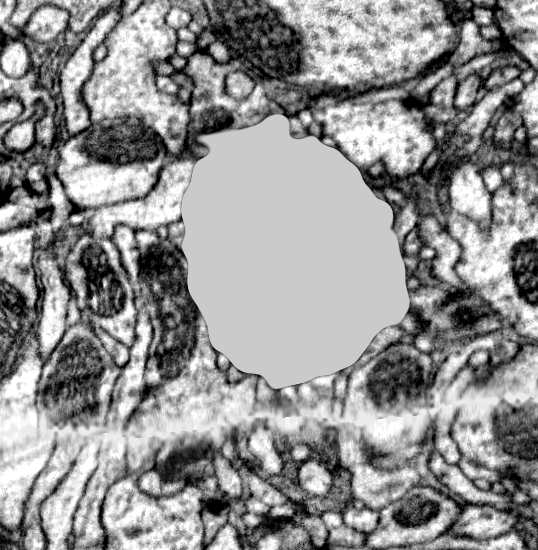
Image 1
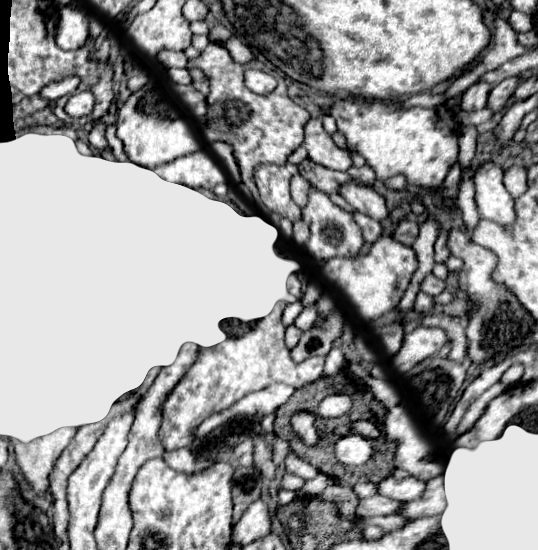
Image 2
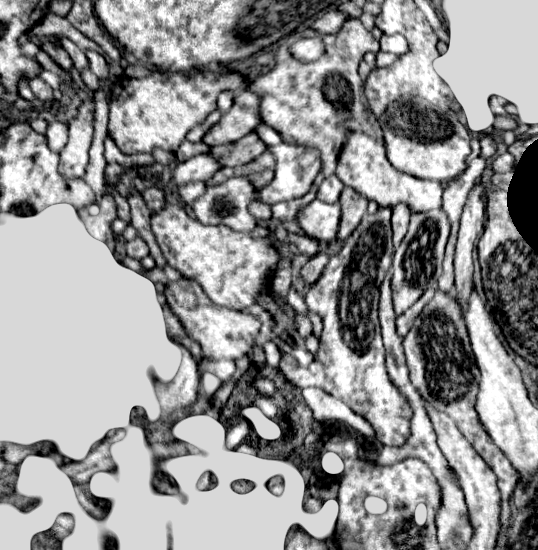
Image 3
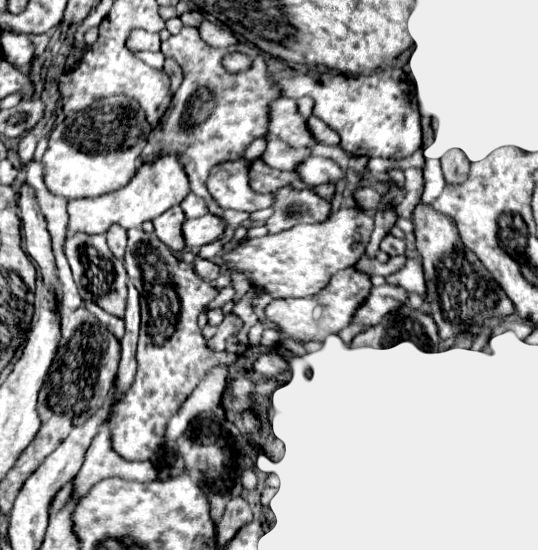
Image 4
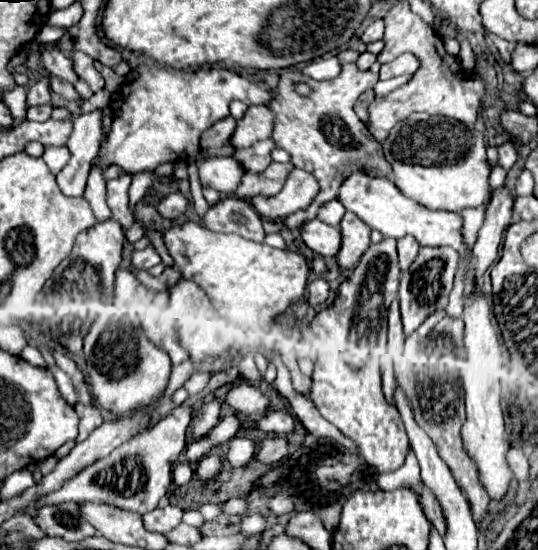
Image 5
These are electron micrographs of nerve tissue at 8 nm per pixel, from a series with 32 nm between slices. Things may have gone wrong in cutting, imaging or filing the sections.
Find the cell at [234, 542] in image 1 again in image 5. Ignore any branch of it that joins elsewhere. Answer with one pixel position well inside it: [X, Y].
[306, 526]

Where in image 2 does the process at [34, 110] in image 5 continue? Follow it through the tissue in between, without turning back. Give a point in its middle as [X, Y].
[536, 132]

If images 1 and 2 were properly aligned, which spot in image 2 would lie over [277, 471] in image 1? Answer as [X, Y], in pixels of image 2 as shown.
[314, 447]

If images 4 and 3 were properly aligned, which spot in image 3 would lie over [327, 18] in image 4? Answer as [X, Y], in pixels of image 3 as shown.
[209, 14]

